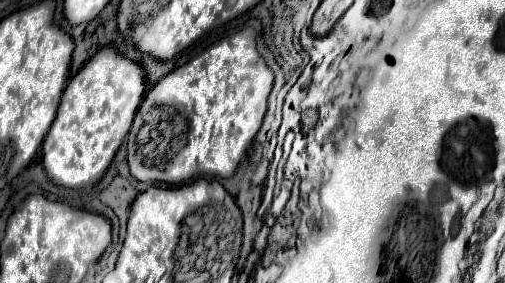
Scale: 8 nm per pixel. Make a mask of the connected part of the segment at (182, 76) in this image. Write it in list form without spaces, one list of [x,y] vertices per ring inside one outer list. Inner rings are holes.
[[[243,28],[161,78],[133,120],[127,162],[137,180],[183,184],[199,176],[229,178],[245,158],[271,92],[273,72],[255,50],[255,34]]]

